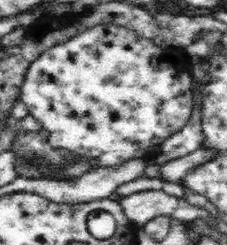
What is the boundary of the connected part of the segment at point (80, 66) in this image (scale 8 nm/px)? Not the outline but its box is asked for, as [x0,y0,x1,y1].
[19,25,192,167]

